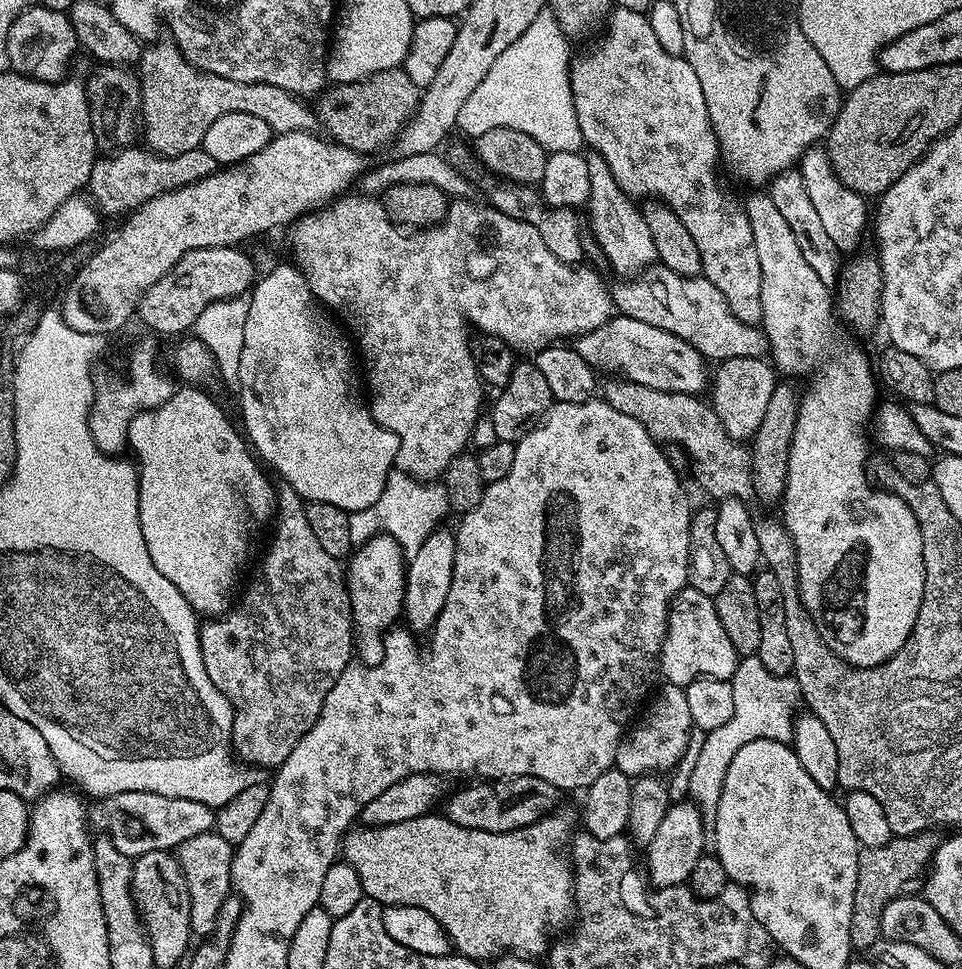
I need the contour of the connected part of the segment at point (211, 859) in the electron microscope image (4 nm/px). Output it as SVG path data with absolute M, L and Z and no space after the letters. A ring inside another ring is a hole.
M215 830L198 834L198 838L190 838L175 849L175 858L182 866L182 874L190 890L190 926L193 937L203 938L212 933L218 922L218 910L222 910L222 902L226 902L232 892L230 866L233 851L233 844L226 842L226 838L222 838Z

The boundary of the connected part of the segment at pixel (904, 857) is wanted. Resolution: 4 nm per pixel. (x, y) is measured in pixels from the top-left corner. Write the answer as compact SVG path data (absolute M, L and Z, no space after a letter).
M935 831L913 836L893 836L882 846L865 848L858 858L858 882L854 886L854 914L850 914L850 942L853 949L871 949L881 939L880 915L891 900L911 893L912 883L919 881L931 865L941 837Z

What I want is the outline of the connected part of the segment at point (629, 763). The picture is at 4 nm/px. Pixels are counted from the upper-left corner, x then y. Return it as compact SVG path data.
M665 683L662 686L654 700L645 707L646 712L642 712L629 727L615 751L614 766L630 778L674 767L688 746L693 727L684 689L677 684Z

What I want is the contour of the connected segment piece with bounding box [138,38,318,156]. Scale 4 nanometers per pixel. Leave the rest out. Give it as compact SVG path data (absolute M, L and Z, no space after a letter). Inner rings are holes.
M168 38L143 49L138 79L142 85L142 140L153 153L161 156L186 154L186 150L201 147L206 130L222 114L255 114L276 134L311 132L318 124L315 111L309 105L307 108L301 97L274 85L211 76L195 68Z

